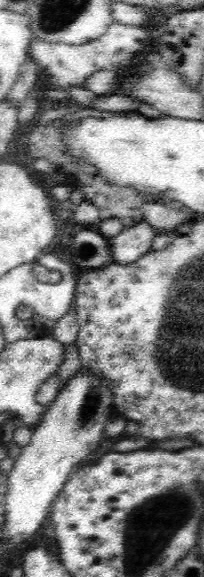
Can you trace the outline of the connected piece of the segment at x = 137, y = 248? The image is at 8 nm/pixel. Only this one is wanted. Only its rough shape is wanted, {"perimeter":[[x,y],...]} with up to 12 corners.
{"perimeter":[[142,221],[112,243],[112,263],[134,263],[152,251],[158,231]]}

